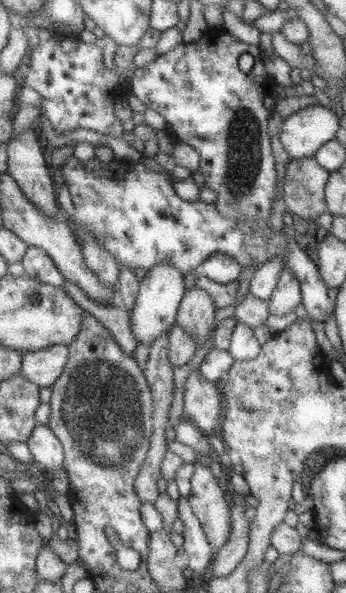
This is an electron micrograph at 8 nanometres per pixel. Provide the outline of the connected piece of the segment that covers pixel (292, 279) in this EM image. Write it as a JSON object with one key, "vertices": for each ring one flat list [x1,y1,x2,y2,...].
{"vertices":[[288,268,281,271,276,287,268,298,268,314,281,316,295,311,295,306,301,302,299,281]]}

